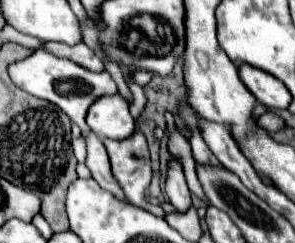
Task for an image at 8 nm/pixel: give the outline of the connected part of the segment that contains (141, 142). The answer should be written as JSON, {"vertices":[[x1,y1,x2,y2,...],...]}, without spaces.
{"vertices":[[137,131,131,139,125,141,105,139,103,143,109,153,113,177,123,189,125,199,155,216,164,218,165,211,162,208,145,201,145,191,151,183,151,161,145,135]]}

